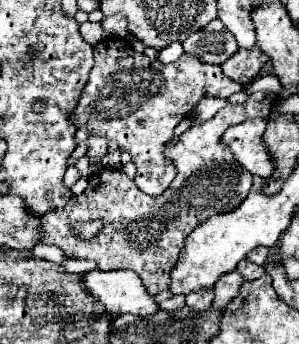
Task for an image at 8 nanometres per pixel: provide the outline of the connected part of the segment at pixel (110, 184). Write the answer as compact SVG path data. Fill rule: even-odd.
M253 93L243 105L227 105L213 119L193 123L183 137L167 143L165 155L177 165L177 177L159 197L139 191L133 179L123 171L103 169L99 173L101 185L95 191L89 189L83 195L73 197L65 207L43 215L41 241L61 247L71 257L91 259L103 271L131 269L143 279L149 295L167 291L171 267L175 267L187 235L205 219L239 207L253 185L253 175L235 163L231 149L223 143L223 133L249 117L267 119L275 101L275 93ZM89 219L103 219L105 227L99 237L83 241L73 233L71 223Z

